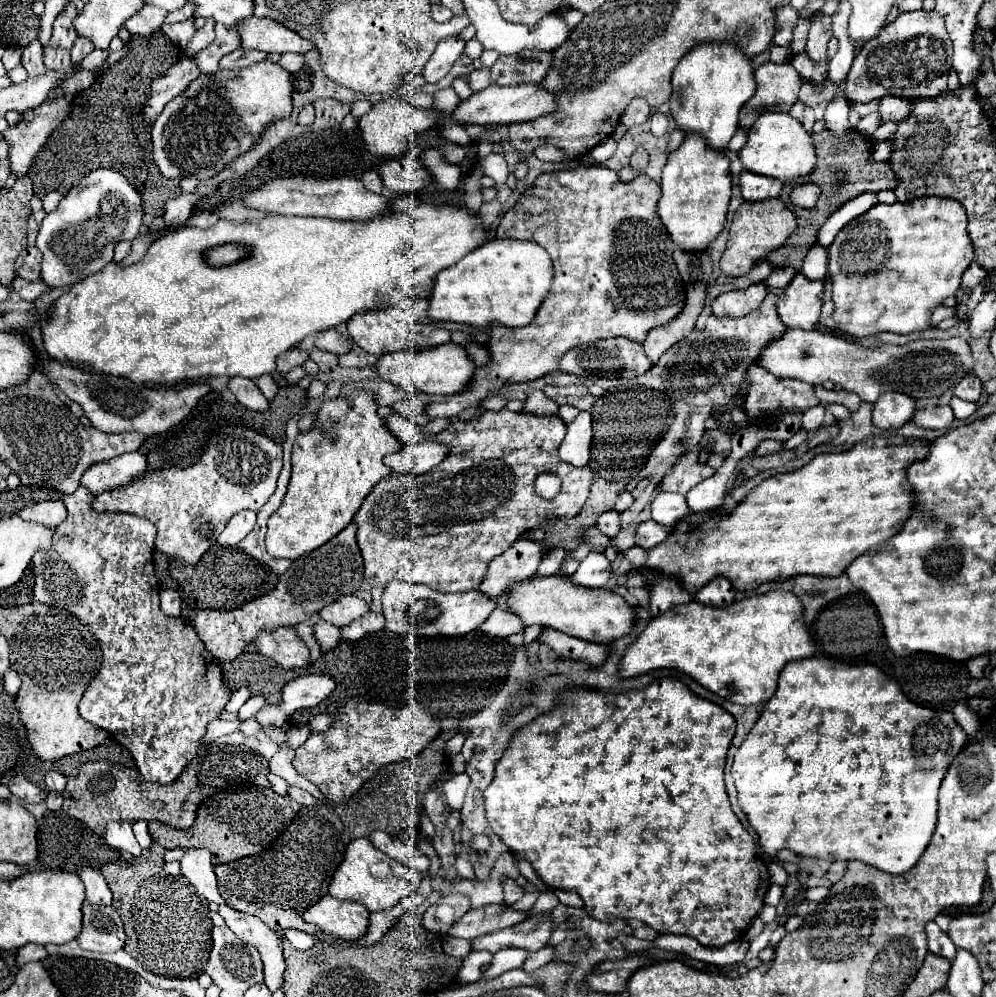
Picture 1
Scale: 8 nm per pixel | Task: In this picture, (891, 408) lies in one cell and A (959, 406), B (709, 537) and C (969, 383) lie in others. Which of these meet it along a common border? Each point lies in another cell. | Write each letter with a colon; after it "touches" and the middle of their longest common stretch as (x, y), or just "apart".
A: apart
B: touches (890, 432)
C: apart

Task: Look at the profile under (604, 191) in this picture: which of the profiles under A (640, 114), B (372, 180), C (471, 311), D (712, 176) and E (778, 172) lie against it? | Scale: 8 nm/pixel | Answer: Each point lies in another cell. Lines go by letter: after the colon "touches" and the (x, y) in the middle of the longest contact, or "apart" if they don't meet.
A: apart
B: apart
C: touches (548, 289)
D: touches (660, 219)
E: apart

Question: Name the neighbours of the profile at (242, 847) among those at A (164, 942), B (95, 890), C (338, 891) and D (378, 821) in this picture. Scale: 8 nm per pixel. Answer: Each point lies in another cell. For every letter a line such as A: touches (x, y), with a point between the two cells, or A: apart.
A: touches (160, 845)
B: apart
C: apart
D: touches (271, 842)

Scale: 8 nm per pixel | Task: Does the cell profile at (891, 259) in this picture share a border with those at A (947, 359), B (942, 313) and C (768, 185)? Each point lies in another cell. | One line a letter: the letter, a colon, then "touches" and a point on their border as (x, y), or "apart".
A: touches (848, 336)
B: touches (931, 316)
C: apart

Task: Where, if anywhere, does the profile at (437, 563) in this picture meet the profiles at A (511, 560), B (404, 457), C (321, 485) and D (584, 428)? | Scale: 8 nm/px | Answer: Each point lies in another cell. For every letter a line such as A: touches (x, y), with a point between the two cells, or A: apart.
A: touches (495, 558)
B: touches (434, 467)
C: touches (369, 493)
D: touches (561, 458)

